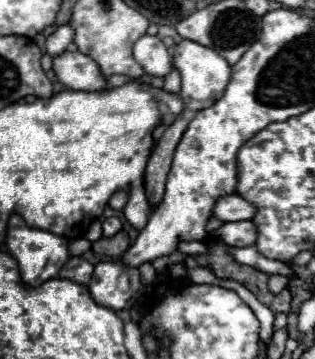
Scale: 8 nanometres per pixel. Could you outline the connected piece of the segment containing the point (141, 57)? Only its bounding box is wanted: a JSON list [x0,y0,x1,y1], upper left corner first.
[134,34,172,76]

